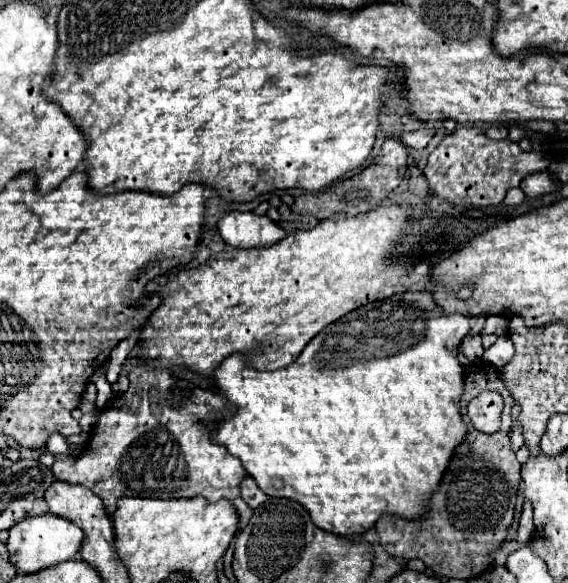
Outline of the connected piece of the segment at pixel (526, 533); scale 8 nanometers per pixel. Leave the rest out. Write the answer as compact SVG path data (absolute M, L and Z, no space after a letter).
M529 501L523 503L523 515L519 521L519 531L517 531L517 541L519 543L529 543L533 537L533 505Z

